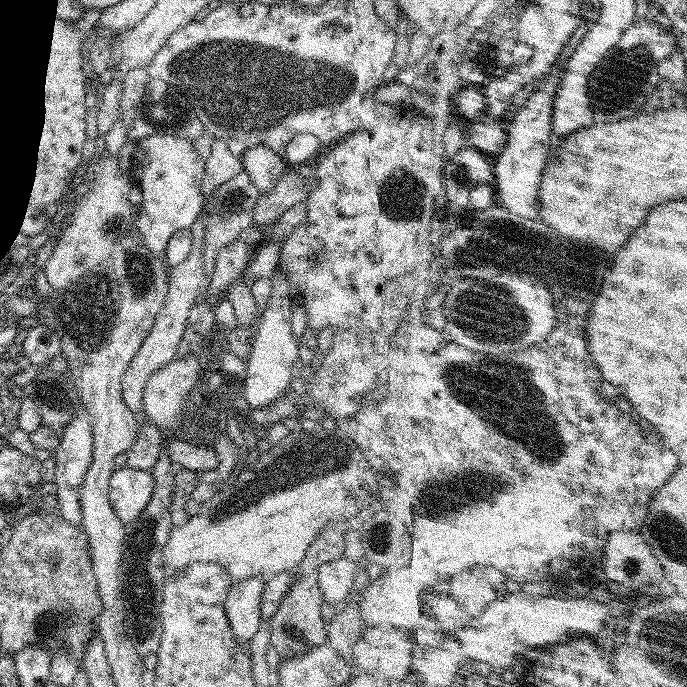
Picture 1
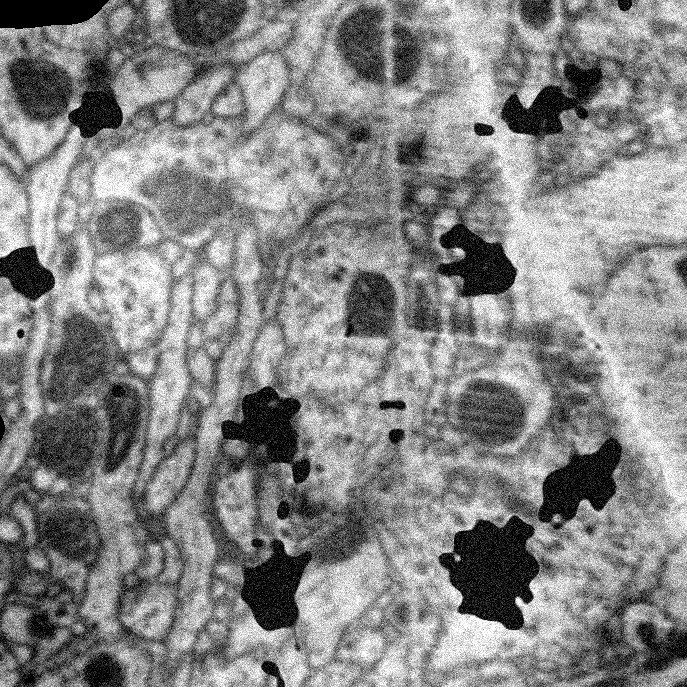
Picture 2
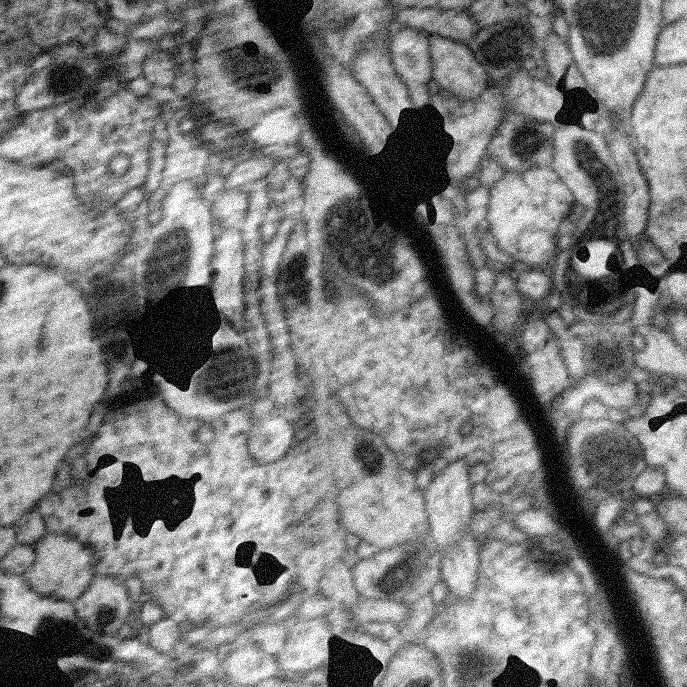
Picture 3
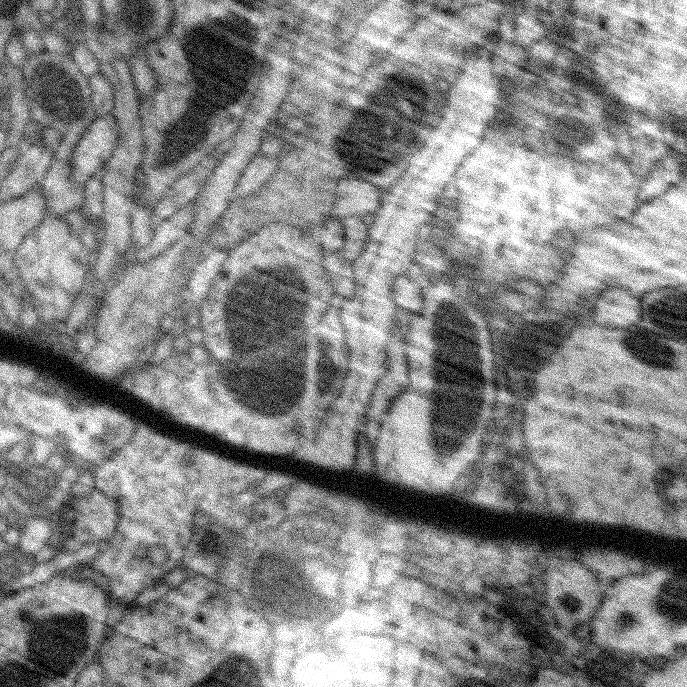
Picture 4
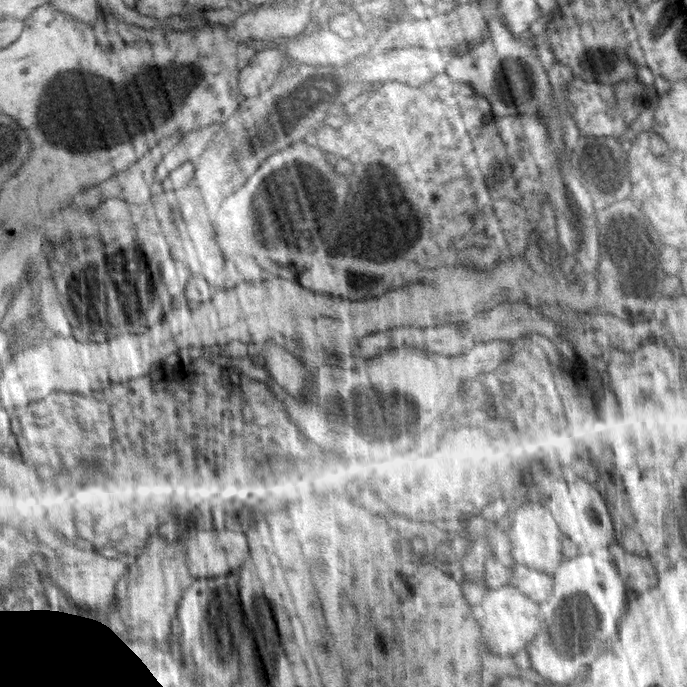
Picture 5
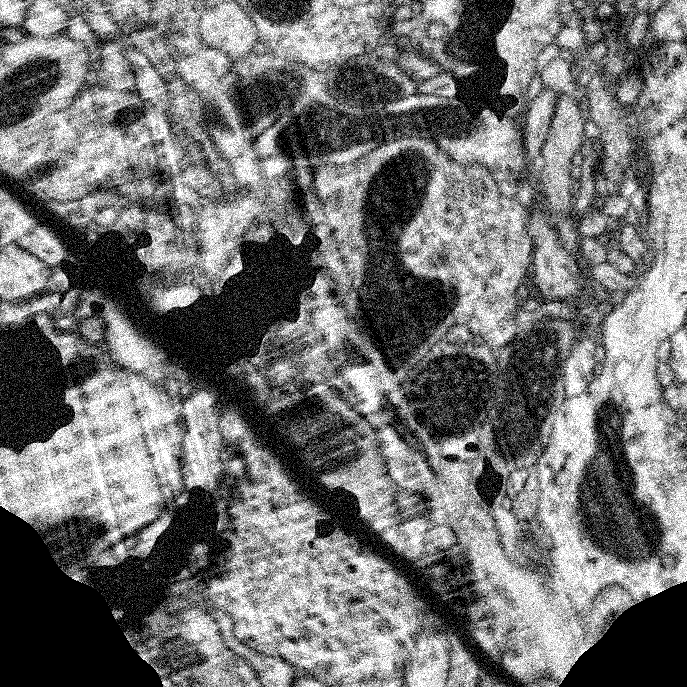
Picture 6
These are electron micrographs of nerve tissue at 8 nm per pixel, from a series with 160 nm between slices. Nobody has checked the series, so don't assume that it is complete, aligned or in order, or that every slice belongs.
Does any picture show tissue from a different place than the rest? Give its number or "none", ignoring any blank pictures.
none

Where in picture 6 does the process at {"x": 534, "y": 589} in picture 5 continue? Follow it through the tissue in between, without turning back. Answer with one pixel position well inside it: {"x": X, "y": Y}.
{"x": 44, "y": 243}

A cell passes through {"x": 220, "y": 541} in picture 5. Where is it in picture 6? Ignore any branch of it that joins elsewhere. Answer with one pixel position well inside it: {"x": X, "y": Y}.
{"x": 202, "y": 472}

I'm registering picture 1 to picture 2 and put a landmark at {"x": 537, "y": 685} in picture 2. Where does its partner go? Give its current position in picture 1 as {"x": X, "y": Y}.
{"x": 504, "y": 593}

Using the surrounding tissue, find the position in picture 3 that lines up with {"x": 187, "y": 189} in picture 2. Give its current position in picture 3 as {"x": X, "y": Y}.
{"x": 460, "y": 134}

